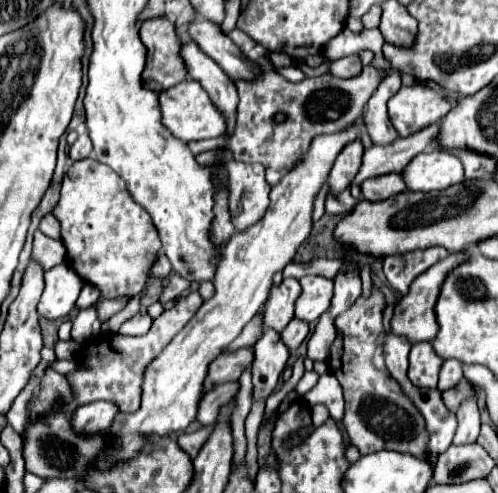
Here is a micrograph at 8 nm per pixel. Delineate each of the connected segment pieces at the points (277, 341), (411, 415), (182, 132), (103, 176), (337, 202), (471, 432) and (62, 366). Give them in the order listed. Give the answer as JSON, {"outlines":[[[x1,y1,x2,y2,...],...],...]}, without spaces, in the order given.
{"outlines":[[[265,330,253,346,253,352,253,402,265,402,273,394,285,370,289,350,275,330]],[[373,286,369,298,359,298,347,312,335,318,337,336,329,348,329,370,343,386,345,394,345,430,351,444,355,444,361,454,371,454,379,450,395,450,413,456,427,456,425,444,427,434,423,434,423,416,409,398,401,392,401,386,391,378,383,360,383,310,387,302,379,288]],[[185,80,173,88,167,88,159,94,159,104,161,104,161,116,163,116,163,126,169,128,169,132,183,140,205,140,205,138,219,138,225,134,225,118,223,114,211,104,207,92,199,86,195,80]],[[93,158,73,162,65,172,61,196,51,214,61,224,67,262,79,278,97,286,103,298,133,298,143,290,151,264,161,250,161,240,149,212,131,198,115,170]],[[345,190,343,194,339,196,327,196,327,202,325,202,325,210,329,214,349,214,355,206,357,206,357,198,353,198,349,194,349,190]],[[471,398,471,402,463,402,463,406,457,410,457,420,459,420,459,426,457,426,453,444,459,446,459,444,477,442,479,426,481,426,479,410,477,410,477,398]],[[55,359,51,363,50,368,66,376,67,374,76,371,79,368,79,365,78,363,72,360]]]}

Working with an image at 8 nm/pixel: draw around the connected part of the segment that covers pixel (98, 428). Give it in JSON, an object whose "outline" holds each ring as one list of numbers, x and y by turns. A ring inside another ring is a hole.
{"outline":[[91,402,85,406,79,406,73,412,71,426,75,434,89,436,89,434,99,434,111,426,111,420,117,414,117,406,113,402]]}

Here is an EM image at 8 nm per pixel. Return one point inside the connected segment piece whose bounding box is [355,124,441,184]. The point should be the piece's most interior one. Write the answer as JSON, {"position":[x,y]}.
{"position":[378,160]}

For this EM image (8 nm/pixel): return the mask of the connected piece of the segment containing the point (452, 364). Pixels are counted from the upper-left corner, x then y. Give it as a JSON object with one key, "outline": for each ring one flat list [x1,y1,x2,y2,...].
{"outline":[[445,360,441,374,439,374,439,390,449,390,451,386,457,386,457,382,463,378,463,364,459,360]]}

